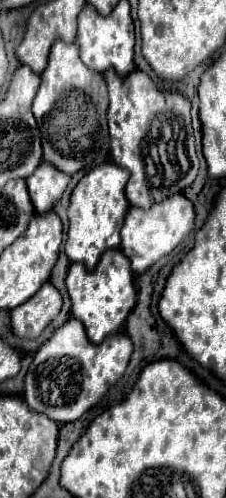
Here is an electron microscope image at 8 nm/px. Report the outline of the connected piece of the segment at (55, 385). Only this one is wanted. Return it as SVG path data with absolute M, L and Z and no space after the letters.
M68 319L34 355L34 361L24 379L24 401L32 411L44 413L56 423L76 421L88 409L98 405L108 387L116 385L116 381L124 375L132 349L134 345L124 333L110 335L102 343L94 345L86 337L82 321Z

